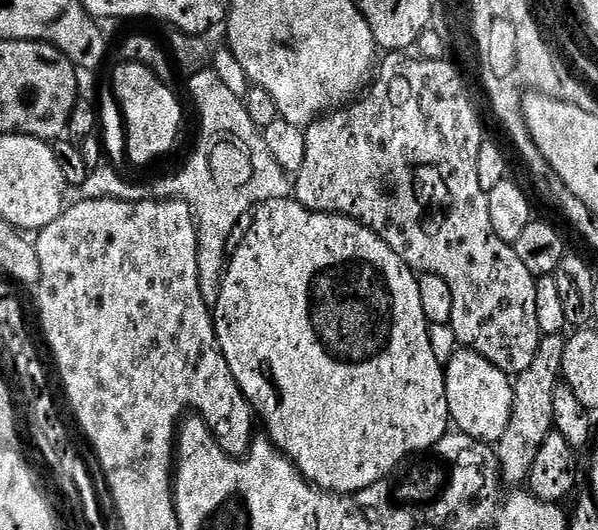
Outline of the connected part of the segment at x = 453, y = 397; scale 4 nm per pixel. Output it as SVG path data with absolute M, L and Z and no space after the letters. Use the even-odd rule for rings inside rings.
M459 349L459 352L457 352L451 360L446 360L445 374L447 376L447 404L450 407L452 424L454 424L456 428L459 426L460 429L463 430L460 432L462 432L462 434L468 439L474 439L483 445L498 444L500 440L502 440L503 434L505 434L509 429L511 421L514 419L516 414L515 384L513 382L512 376L508 375L507 372L503 371L499 367L492 365L489 360L487 360L485 357L481 357L477 354L477 352L466 349Z

